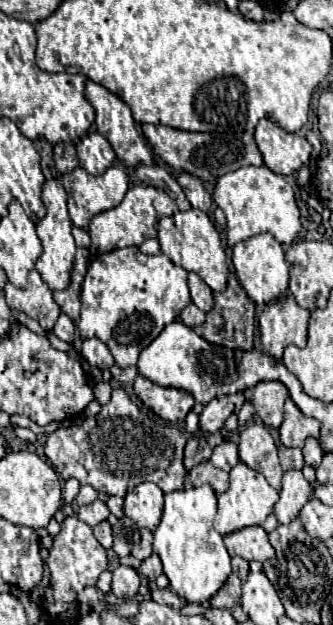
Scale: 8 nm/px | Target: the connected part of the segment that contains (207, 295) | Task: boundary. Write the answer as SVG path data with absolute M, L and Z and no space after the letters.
M189 273L189 293L191 293L193 303L201 311L213 309L213 291L209 289L209 285L197 273Z

